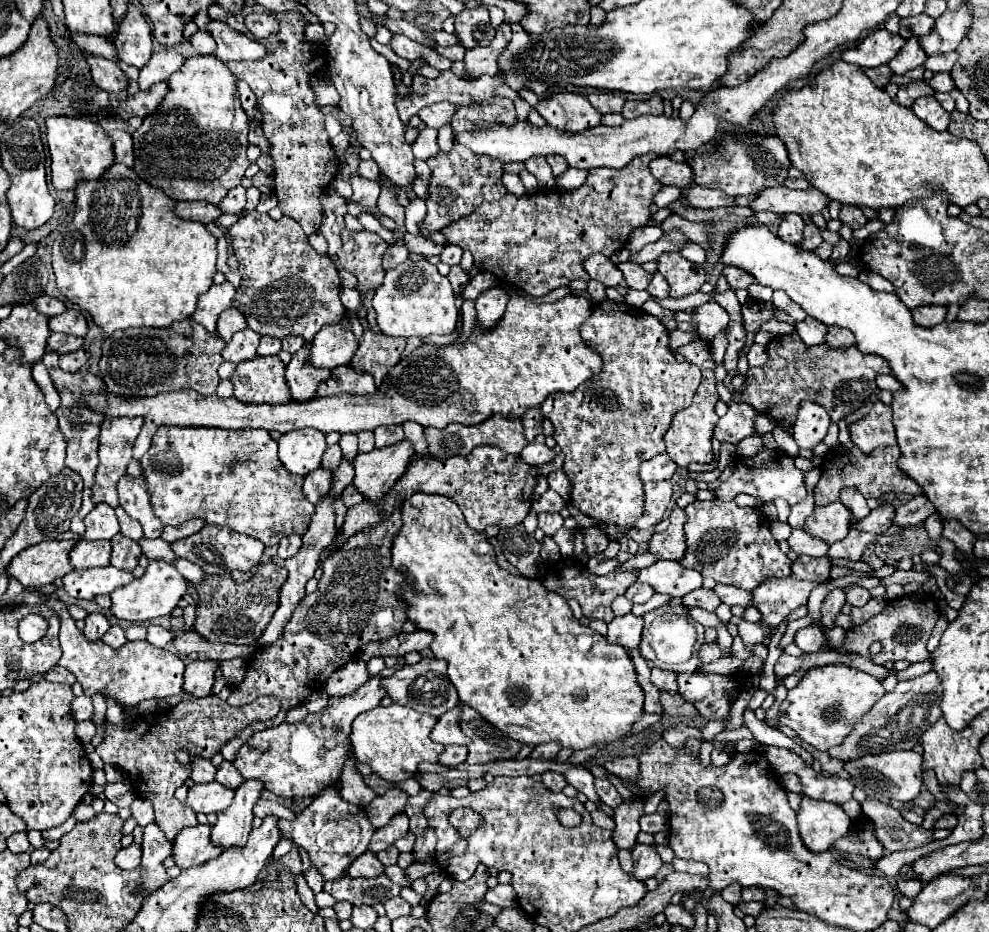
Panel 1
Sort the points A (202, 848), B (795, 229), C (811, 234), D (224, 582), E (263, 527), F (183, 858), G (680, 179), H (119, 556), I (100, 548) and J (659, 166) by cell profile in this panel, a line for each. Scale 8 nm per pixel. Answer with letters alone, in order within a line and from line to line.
A F
B
C
D
E
G J
H
I

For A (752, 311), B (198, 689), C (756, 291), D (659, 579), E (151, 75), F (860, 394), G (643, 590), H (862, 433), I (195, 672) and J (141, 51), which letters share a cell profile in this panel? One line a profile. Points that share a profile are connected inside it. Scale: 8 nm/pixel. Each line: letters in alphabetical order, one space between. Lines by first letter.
A
B I
C
D
E
F
G
H
J

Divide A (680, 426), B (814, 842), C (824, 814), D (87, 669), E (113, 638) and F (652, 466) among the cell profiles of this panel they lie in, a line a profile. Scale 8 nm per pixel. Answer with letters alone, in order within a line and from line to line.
A
B C
D
E
F

